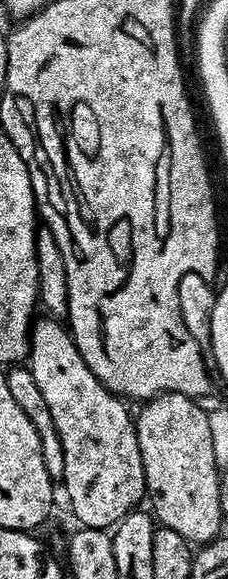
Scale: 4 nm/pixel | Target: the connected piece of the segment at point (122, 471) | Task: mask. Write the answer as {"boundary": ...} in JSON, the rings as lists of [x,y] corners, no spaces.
{"boundary":[[[35,318],[30,328],[30,353],[28,356],[28,366],[32,377],[36,377],[36,385],[40,389],[40,393],[44,393],[44,401],[48,404],[48,413],[52,413],[52,421],[56,425],[56,433],[60,437],[60,445],[64,449],[64,473],[61,482],[66,483],[66,495],[70,498],[70,507],[74,510],[77,521],[84,527],[101,527],[103,529],[113,528],[122,520],[129,511],[135,510],[139,506],[138,503],[143,502],[146,495],[146,478],[144,477],[144,465],[140,457],[140,445],[138,444],[138,434],[134,428],[135,420],[132,418],[132,411],[125,407],[127,404],[123,402],[119,396],[113,395],[107,384],[101,383],[94,376],[92,369],[88,369],[88,365],[84,361],[84,357],[80,357],[80,349],[76,349],[74,338],[70,336],[67,324],[65,322],[57,323],[54,319]]]}

